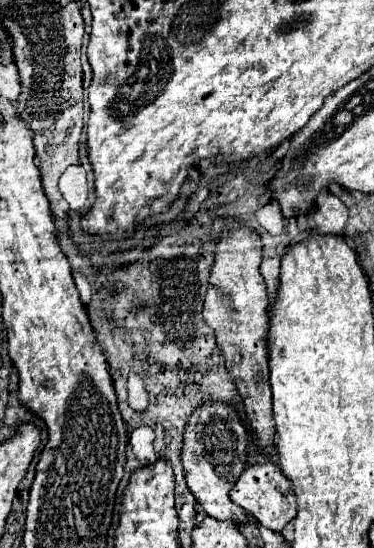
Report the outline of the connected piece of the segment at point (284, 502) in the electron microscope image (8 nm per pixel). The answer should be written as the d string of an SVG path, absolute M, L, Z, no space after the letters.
M262 463L262 465L250 465L242 471L242 475L236 481L236 487L230 491L230 499L236 501L248 515L252 515L260 525L282 531L286 523L290 523L296 517L296 499L292 491L292 483L284 477L278 465L274 463Z

